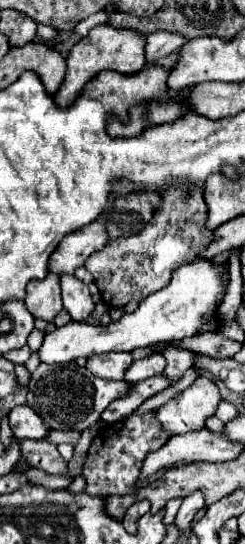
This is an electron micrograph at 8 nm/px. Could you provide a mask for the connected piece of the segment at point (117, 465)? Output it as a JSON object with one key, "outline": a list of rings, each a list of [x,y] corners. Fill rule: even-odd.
{"outline":[[[155,410],[147,414],[133,414],[125,420],[113,422],[105,426],[93,440],[87,458],[83,462],[81,476],[85,478],[87,486],[85,492],[89,496],[109,496],[109,494],[129,494],[135,492],[135,484],[139,480],[139,468],[143,466],[143,456],[147,452],[159,450],[171,438],[169,432],[159,428],[159,420],[155,420]]]}

